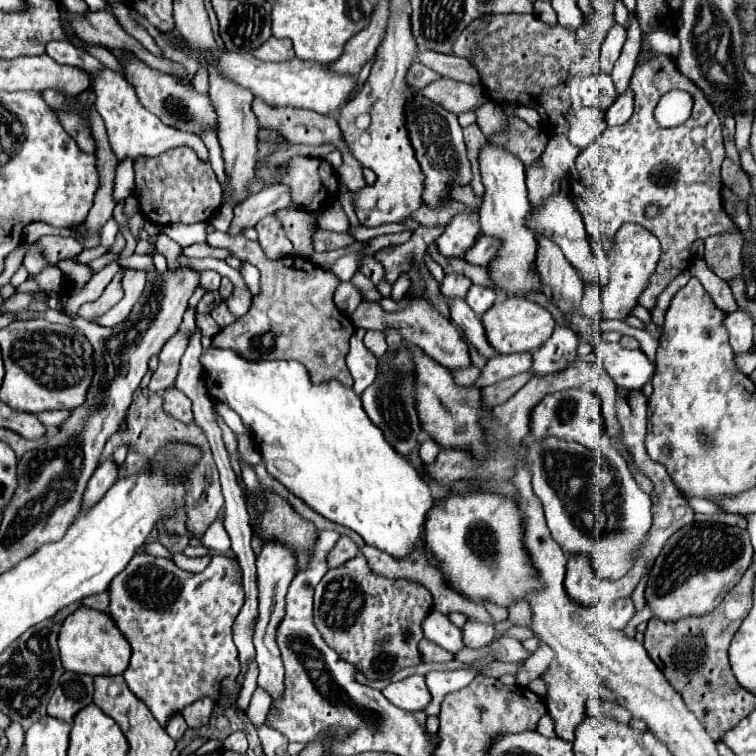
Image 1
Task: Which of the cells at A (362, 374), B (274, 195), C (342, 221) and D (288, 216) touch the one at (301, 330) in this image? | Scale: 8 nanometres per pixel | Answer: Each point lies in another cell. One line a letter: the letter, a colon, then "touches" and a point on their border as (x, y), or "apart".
A: touches (345, 359)
B: touches (233, 234)
C: apart
D: touches (301, 255)

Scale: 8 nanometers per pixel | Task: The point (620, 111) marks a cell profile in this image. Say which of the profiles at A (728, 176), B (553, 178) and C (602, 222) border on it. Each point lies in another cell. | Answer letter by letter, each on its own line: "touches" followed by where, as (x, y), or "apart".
A: apart
B: apart
C: touches (633, 110)

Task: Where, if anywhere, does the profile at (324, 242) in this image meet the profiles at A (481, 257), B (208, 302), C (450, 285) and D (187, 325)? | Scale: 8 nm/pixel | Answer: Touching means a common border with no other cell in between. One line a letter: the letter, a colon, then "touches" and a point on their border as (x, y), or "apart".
A: apart
B: apart
C: apart
D: apart

